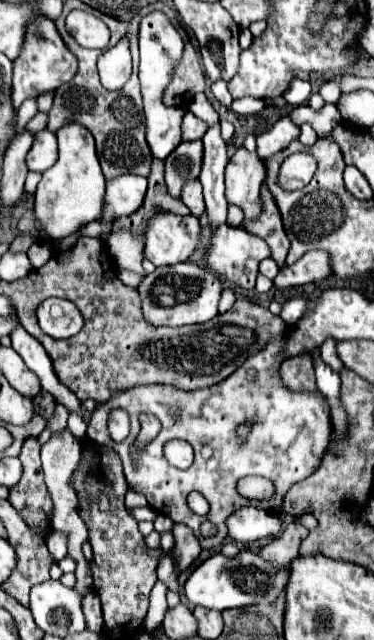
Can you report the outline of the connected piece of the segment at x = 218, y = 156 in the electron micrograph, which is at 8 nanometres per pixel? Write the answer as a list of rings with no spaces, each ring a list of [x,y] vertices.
[[[213,124],[207,134],[203,136],[205,144],[205,158],[201,170],[201,184],[203,196],[209,216],[209,228],[215,230],[227,220],[227,198],[225,198],[225,184],[223,184],[223,170],[227,164],[227,142],[221,138],[219,124]]]

